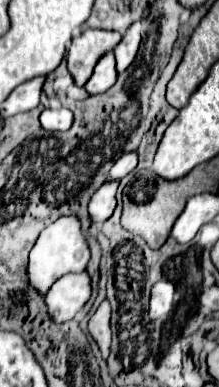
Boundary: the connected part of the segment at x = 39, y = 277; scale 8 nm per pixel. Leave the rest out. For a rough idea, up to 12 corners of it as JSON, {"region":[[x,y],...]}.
{"region":[[75,216],[39,234],[27,284],[45,296],[55,280],[83,272],[89,246]]}

